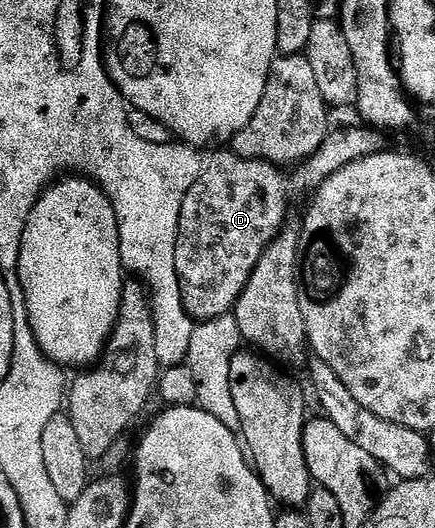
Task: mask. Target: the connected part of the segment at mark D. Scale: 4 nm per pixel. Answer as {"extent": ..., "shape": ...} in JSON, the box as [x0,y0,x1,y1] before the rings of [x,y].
{"extent":[175,124,386,323],"shape":[[[364,124],[356,125],[345,126],[342,130],[330,129],[317,151],[290,170],[276,166],[274,162],[244,158],[229,148],[210,153],[213,155],[202,165],[199,180],[191,184],[191,192],[187,192],[187,200],[183,200],[183,208],[179,212],[179,236],[175,244],[175,272],[179,272],[183,304],[194,323],[215,320],[232,311],[243,288],[247,288],[247,280],[251,280],[251,272],[255,272],[255,264],[259,264],[259,256],[263,256],[265,249],[275,241],[288,223],[285,221],[289,218],[289,209],[296,198],[315,192],[326,180],[335,176],[339,168],[385,151],[386,135],[382,131]]]}

